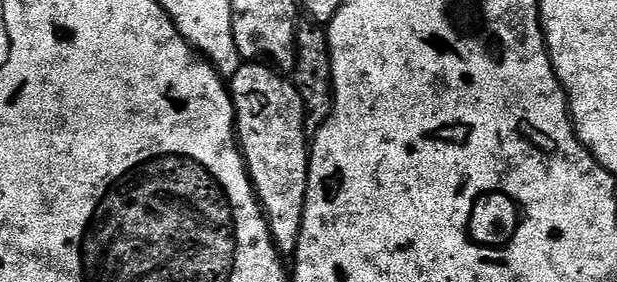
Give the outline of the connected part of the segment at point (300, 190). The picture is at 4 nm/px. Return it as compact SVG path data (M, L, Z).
M260 61L241 62L230 77L231 110L234 112L234 135L238 140L244 166L248 168L248 180L256 192L256 201L268 223L268 232L281 256L291 256L296 249L296 238L300 232L300 217L304 212L304 185L308 180L309 140L304 139L306 112L295 82L283 79L279 70Z

